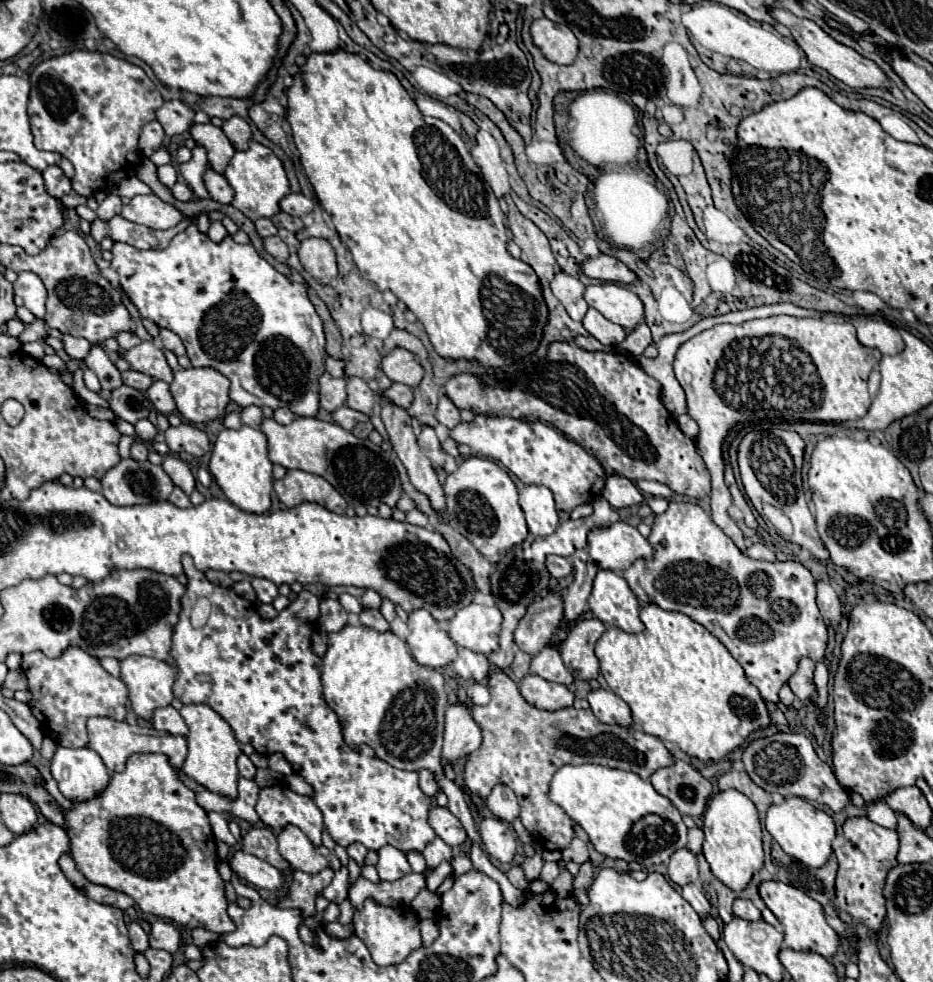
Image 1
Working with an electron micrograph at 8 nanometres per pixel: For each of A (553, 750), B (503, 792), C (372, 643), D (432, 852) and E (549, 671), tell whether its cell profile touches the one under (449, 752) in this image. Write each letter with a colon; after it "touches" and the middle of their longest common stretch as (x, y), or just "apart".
A: touches (480, 731)
B: apart
C: touches (443, 732)
D: apart
E: apart

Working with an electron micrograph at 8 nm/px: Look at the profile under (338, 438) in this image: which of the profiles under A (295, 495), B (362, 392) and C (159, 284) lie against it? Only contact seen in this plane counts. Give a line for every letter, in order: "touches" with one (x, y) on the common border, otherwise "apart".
A: touches (324, 479)
B: apart
C: touches (306, 416)

